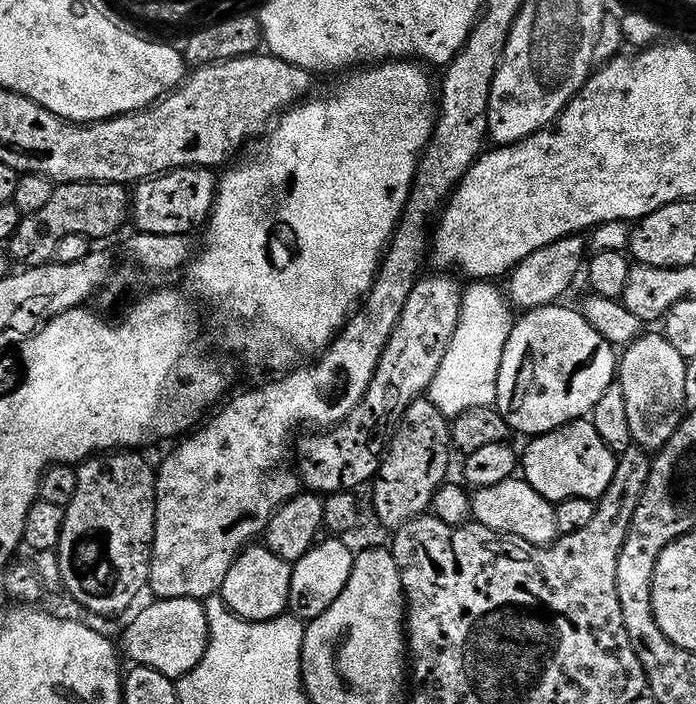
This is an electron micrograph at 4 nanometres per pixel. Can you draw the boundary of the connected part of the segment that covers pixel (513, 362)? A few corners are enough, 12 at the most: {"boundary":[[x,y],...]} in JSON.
{"boundary":[[583,311],[515,321],[494,405],[513,433],[585,419],[618,352]]}

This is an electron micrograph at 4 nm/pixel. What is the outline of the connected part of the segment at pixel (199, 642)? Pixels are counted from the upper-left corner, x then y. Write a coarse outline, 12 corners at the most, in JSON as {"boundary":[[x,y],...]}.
{"boundary":[[156,600],[128,628],[131,663],[179,681],[208,649],[199,600]]}

